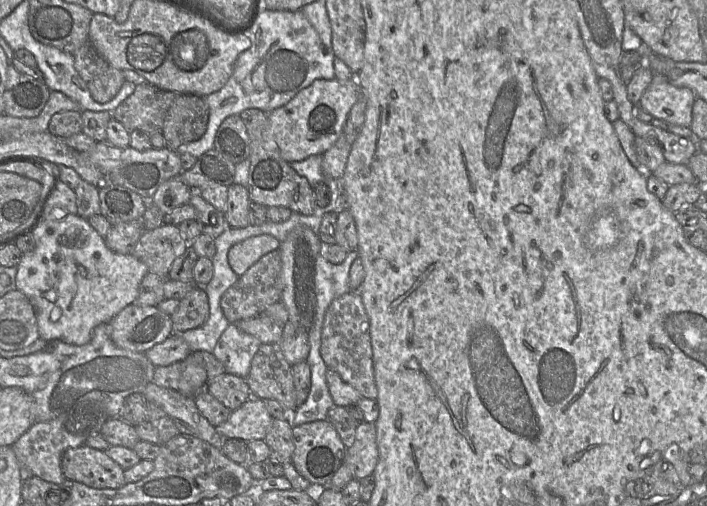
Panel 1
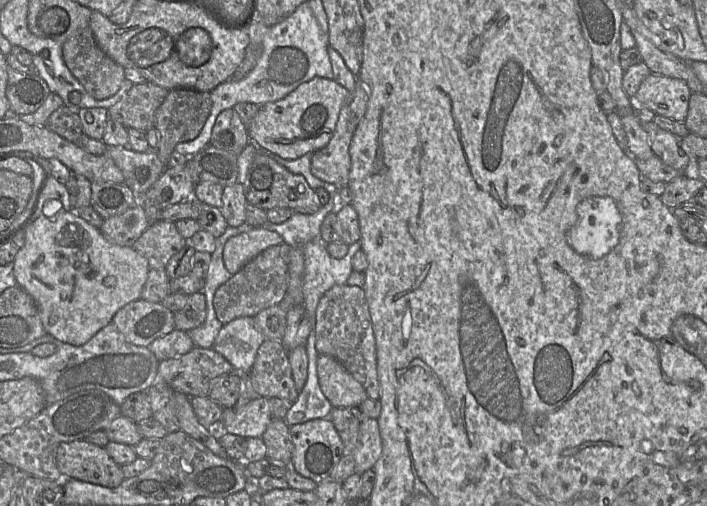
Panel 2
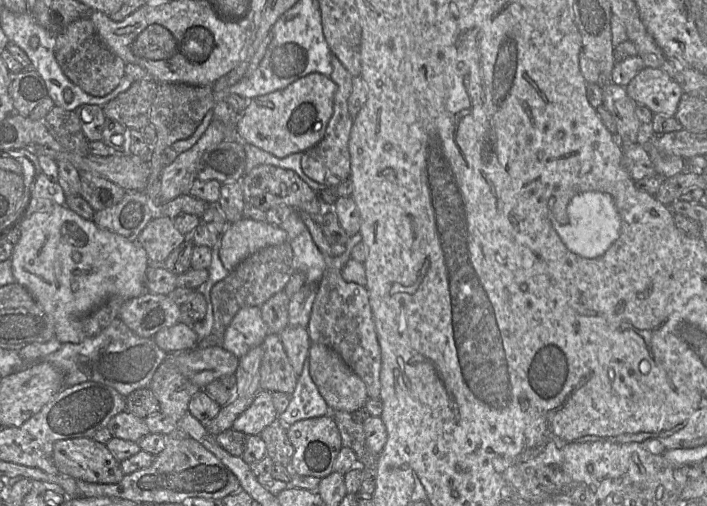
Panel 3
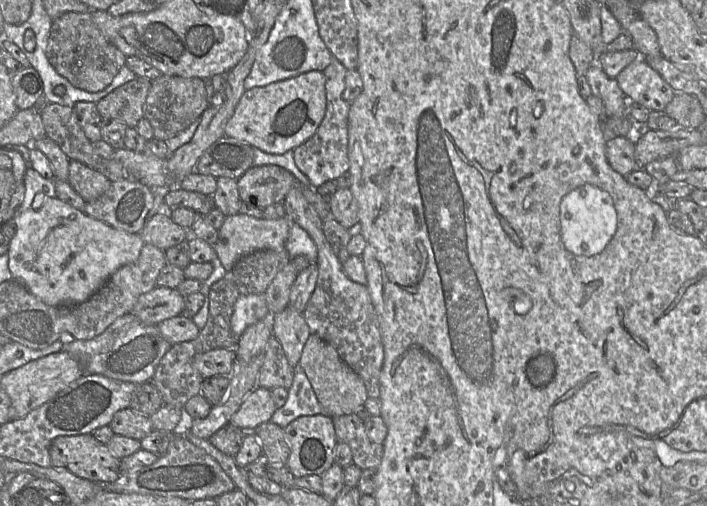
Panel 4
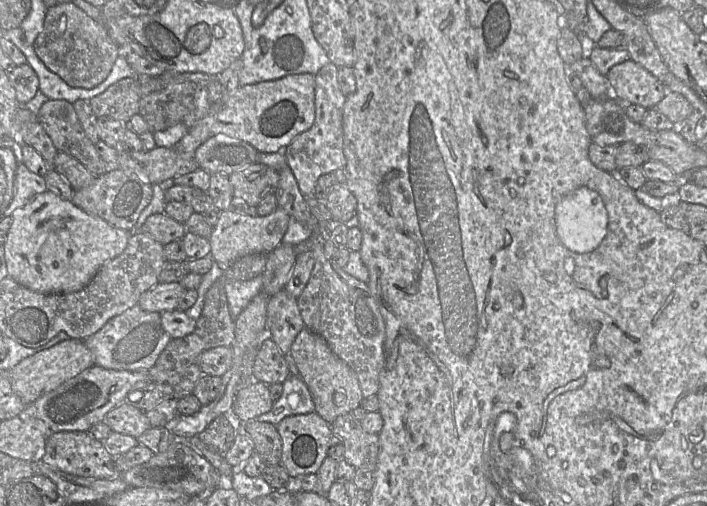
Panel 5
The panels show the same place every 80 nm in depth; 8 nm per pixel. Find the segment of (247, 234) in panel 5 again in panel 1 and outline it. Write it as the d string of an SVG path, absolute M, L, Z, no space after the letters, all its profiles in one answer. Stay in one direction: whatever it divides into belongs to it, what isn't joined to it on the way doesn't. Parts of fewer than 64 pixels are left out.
M270 234L249 237L233 245L228 251L228 262L240 277L265 254L280 247L280 241Z

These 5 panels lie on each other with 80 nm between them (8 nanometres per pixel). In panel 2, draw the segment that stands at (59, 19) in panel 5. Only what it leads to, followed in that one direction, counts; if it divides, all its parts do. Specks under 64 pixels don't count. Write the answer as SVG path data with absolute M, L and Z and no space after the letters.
M90 28L70 37L62 44L63 60L72 75L97 100L104 100L114 95L125 79L124 67L107 56L98 46Z

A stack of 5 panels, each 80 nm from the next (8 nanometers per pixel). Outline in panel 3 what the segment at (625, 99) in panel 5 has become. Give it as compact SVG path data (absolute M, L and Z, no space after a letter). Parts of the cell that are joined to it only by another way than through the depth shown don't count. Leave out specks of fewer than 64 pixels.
M644 67L625 87L627 95L654 114L674 117L683 95L681 86L666 72Z

